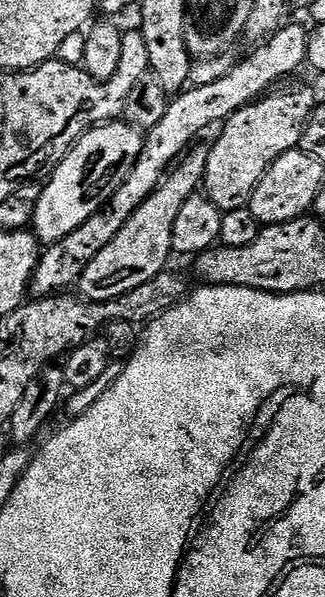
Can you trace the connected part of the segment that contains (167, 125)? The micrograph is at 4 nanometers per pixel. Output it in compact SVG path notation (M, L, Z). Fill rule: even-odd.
M284 25L262 44L256 45L253 49L255 51L248 58L236 66L234 63L225 72L225 76L213 80L213 84L192 85L174 95L168 101L165 116L161 116L161 121L152 130L146 131L141 156L137 164L133 164L133 172L129 172L125 184L112 196L110 208L100 210L81 228L69 232L69 236L65 236L63 242L48 246L40 253L39 262L31 277L30 297L49 298L74 287L78 283L79 275L85 272L85 268L93 260L93 256L97 256L97 252L101 252L105 244L115 239L117 232L121 232L121 228L130 220L133 212L141 208L141 204L145 204L145 200L158 188L172 164L192 145L190 142L202 130L215 125L218 127L241 108L258 102L274 87L271 86L274 82L297 73L301 68L304 69L309 48L308 33L308 27Z

